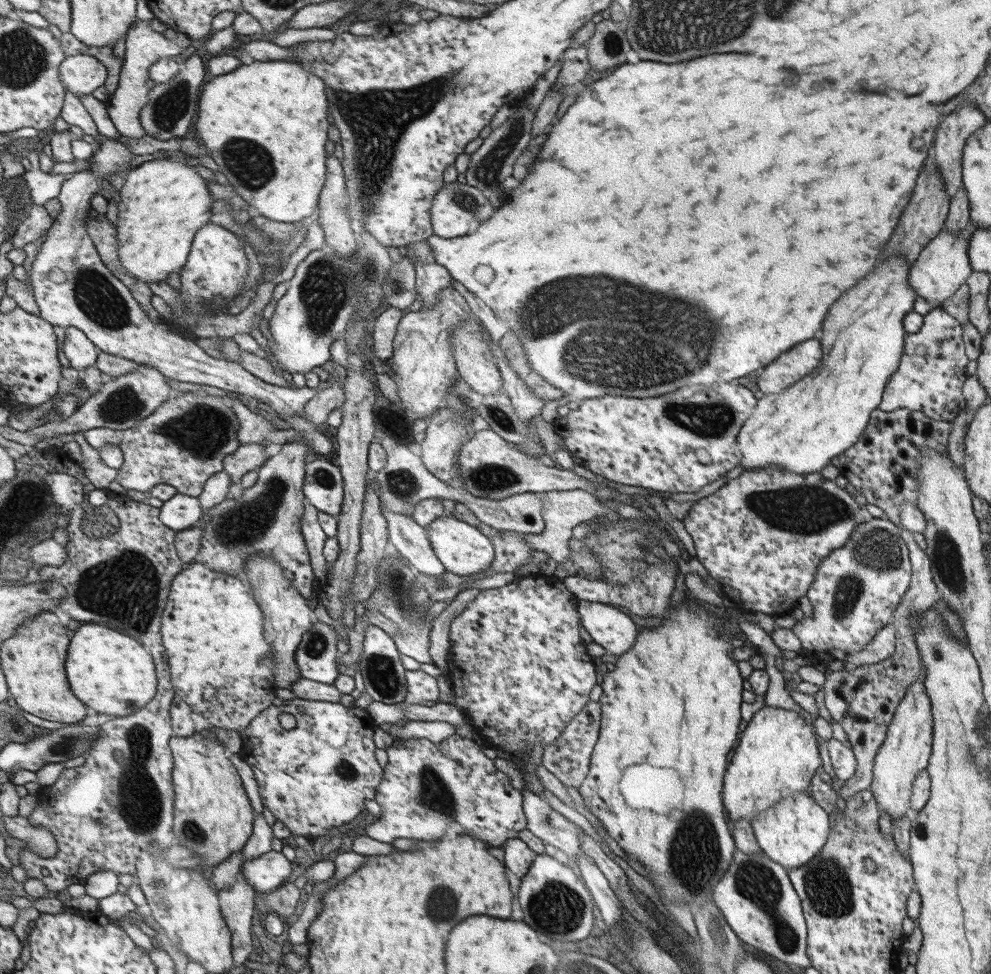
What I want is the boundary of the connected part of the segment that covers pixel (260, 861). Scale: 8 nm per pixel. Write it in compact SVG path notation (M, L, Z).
M273 850L247 860L243 872L258 892L271 892L288 883L294 874L294 864L282 851Z

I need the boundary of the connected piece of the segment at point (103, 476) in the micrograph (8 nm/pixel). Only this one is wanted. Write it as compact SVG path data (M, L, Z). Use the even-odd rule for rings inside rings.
M76 432L74 440L80 445L83 461L82 467L86 469L88 478L97 486L98 489L110 488L112 482L116 482L120 469L112 468L101 455L101 452L89 444L84 432Z

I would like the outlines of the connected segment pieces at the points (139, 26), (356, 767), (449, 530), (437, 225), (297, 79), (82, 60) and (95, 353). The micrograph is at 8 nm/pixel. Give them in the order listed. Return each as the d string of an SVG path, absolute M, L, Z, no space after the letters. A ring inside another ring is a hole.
M139 20L129 32L125 41L127 51L125 54L125 65L121 76L121 85L117 93L109 101L109 111L113 121L120 129L120 133L128 139L142 139L148 135L148 129L142 122L142 113L149 102L155 82L151 72L153 64L162 58L178 56L185 48L191 44L192 38L181 31L176 31L177 36L174 39L168 38L162 32L156 32L152 28L150 21Z
M296 698L290 705L276 702L265 710L247 730L240 730L245 738L245 750L241 757L250 764L260 786L260 794L266 812L274 821L284 821L300 836L324 836L334 826L344 826L354 820L366 800L374 800L382 778L382 767L374 756L374 722L366 709L344 706L340 702L324 702ZM288 712L297 719L294 729L286 730L280 716Z
M446 513L429 524L427 537L432 550L444 565L444 568L458 576L472 576L490 568L494 560L494 547L492 542L474 525L458 520Z
M448 182L439 190L438 195L432 201L430 207L431 222L433 223L434 234L440 238L454 238L466 236L468 232L477 230L480 222L486 222L494 213L492 204L488 201L488 193L469 184L459 182Z
M243 61L236 72L210 82L202 96L202 110L196 123L200 138L208 144L230 184L262 216L278 222L300 222L320 211L323 190L329 178L330 96L326 80L312 74L300 62Z
M89 54L69 56L61 66L67 90L78 96L94 94L109 82L110 71L105 62Z
M79 328L66 329L64 350L75 369L86 371L91 366L97 366L102 350Z

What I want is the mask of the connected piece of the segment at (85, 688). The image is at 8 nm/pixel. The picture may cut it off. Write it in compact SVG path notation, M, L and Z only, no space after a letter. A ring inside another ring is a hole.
M84 624L70 648L70 682L74 692L98 713L122 717L146 708L158 694L158 668L154 656L136 638L100 624Z

